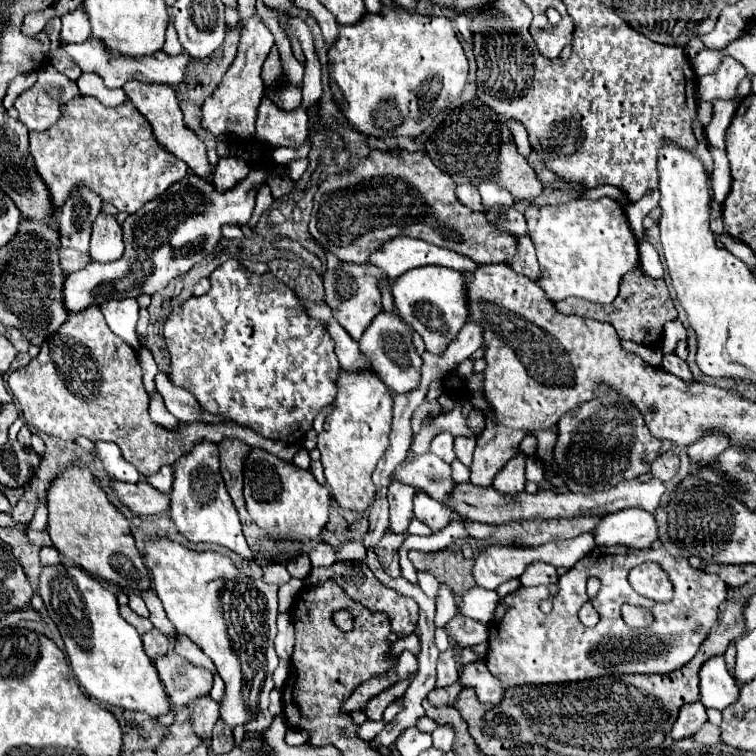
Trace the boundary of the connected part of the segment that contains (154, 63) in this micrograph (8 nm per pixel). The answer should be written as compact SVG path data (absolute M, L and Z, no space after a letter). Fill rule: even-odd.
M88 38L82 44L62 44L62 48L76 60L76 64L82 68L82 72L96 72L98 76L102 76L102 80L108 88L122 88L130 80L178 86L178 84L182 84L182 78L186 78L186 72L188 72L186 54L168 56L166 52L156 52L154 56L148 56L148 58L124 58L124 56L114 56L114 54L106 52L104 46L94 38Z

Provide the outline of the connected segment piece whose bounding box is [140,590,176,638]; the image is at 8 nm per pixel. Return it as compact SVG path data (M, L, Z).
M144 590L140 596L142 596L142 600L146 602L146 606L148 606L148 610L150 610L150 622L152 622L162 634L166 634L168 638L172 638L172 636L176 634L176 630L174 630L174 626L170 624L170 620L166 618L166 612L164 612L164 608L162 608L162 602L160 602L158 596L154 594L154 590Z

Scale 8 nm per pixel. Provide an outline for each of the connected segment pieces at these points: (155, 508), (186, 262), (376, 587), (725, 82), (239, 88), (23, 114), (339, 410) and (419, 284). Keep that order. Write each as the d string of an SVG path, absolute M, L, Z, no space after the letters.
M146 480L134 484L114 482L114 490L118 498L138 516L156 516L156 514L166 514L170 510L168 494L156 490Z
M266 168L252 170L246 180L226 192L214 190L210 180L198 178L196 174L188 174L186 178L178 180L154 202L144 204L124 220L122 230L126 250L118 262L92 262L86 268L66 276L62 290L66 312L80 314L90 304L136 298L140 292L154 294L166 288L172 278L186 274L194 264L202 262L214 250L222 236L224 224L238 228L248 226L256 204L256 192L266 182L266 178Z
M352 560L336 562L336 564L332 566L332 570L334 570L334 580L336 580L336 584L338 584L348 596L352 596L354 600L358 600L360 604L364 604L364 606L366 606L368 610L372 610L372 612L386 612L386 614L390 616L392 632L400 634L402 638L414 632L416 622L418 622L418 604L414 602L414 598L402 596L402 594L398 594L396 590L384 586L380 580L374 578L372 570L370 570L364 562L352 562Z
M724 58L716 74L698 78L698 88L696 88L698 98L706 102L712 102L714 98L736 100L742 78L746 78L744 66L734 58Z
M258 14L252 18L246 18L244 24L246 24L246 30L242 32L236 60L232 62L232 66L224 74L224 78L222 78L220 86L214 90L214 94L208 96L206 102L202 104L202 126L208 132L212 132L214 136L230 132L242 140L252 140L256 110L262 100L262 92L266 88L260 78L260 70L262 70L262 64L264 64L270 48L274 46L274 36L262 24Z
M44 66L44 74L40 74L38 82L24 90L14 108L18 110L18 120L28 130L46 130L60 118L60 106L76 98L78 86L74 80L68 80L64 74L58 74L54 66Z
M340 372L334 404L334 412L326 416L324 430L318 434L318 450L322 454L320 462L324 466L326 484L330 486L330 492L340 508L366 512L372 508L376 498L372 472L390 446L388 436L392 426L392 392L374 372Z
M424 266L418 270L408 270L392 282L390 290L394 296L396 312L424 338L428 352L440 354L456 338L456 334L468 320L464 278L456 270L442 266Z

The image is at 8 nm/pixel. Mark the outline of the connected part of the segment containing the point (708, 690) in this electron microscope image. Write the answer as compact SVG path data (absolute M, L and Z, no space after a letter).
M722 656L708 658L700 670L700 702L706 708L724 710L738 698L738 686L728 674Z

